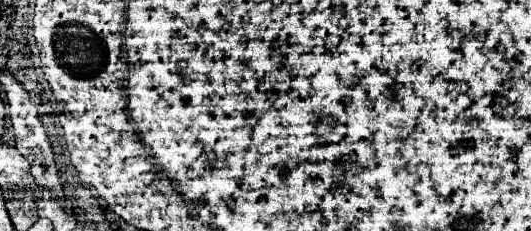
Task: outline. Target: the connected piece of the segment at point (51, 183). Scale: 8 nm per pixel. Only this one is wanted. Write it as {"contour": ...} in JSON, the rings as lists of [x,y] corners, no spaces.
{"contour":[[[38,163],[38,165],[46,165],[46,175],[34,175],[36,184],[49,190],[63,190],[63,185],[58,179],[58,171],[54,171],[50,163]]]}

